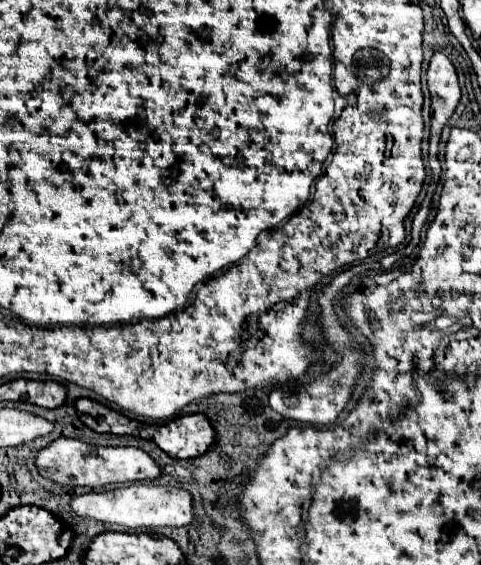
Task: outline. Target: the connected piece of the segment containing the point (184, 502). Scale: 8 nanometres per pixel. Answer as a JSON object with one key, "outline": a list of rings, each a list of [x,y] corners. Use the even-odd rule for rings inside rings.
{"outline":[[[133,483],[127,487],[117,487],[101,493],[83,493],[71,499],[71,509],[79,517],[95,519],[101,523],[119,523],[131,529],[141,527],[183,527],[193,521],[193,503],[191,495],[185,489],[177,487],[159,487],[159,485],[141,485]]]}

